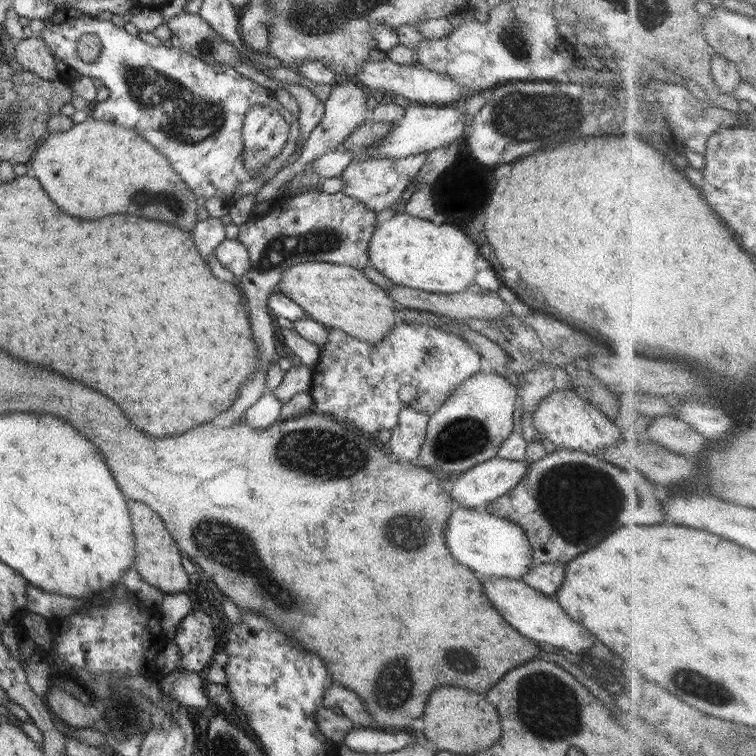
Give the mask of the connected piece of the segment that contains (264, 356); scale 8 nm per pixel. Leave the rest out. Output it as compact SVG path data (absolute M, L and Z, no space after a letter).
M319 187L298 190L293 196L279 197L273 201L266 216L248 219L239 226L237 239L246 247L250 255L249 271L240 280L240 290L246 298L246 308L250 316L252 334L256 340L256 348L260 352L260 360L256 372L248 378L248 382L238 390L238 398L226 410L232 422L241 422L246 411L264 396L266 386L265 371L280 356L279 345L274 337L276 316L269 310L268 297L277 291L282 273L292 265L304 262L328 262L351 266L362 270L370 265L368 245L376 224L377 212L369 209L364 203L336 192L326 194Z

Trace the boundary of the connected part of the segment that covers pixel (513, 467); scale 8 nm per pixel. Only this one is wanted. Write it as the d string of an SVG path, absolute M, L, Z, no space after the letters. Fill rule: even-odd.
M494 457L458 474L449 489L454 504L471 509L484 510L496 497L514 488L527 471L529 462Z

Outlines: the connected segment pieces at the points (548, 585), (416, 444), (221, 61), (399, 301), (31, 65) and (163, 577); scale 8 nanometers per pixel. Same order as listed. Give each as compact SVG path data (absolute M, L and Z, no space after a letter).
M548 562L532 567L521 580L544 594L554 596L560 588L567 562Z
M406 406L399 412L398 424L390 430L390 452L400 460L418 460L427 435L429 416Z
M182 11L170 18L167 25L172 31L170 40L173 46L187 52L190 56L203 60L206 64L234 66L243 62L241 51L220 33L217 33L199 14Z
M475 282L466 290L452 294L434 294L433 292L424 292L424 290L416 290L416 288L404 288L404 286L394 286L394 288L386 289L386 291L400 309L428 311L452 319L498 320L500 317L513 315L508 303L502 301L496 291L482 289Z
M37 35L26 37L16 44L14 59L22 64L26 71L46 80L59 80L55 56L50 49L42 37Z
M128 502L130 518L132 518L133 534L135 536L135 559L133 568L151 586L163 593L176 594L184 592L190 586L189 575L184 570L180 560L184 555L176 546L176 541L166 530L160 516L140 502Z

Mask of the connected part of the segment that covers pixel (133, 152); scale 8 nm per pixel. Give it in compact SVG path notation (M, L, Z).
M88 117L85 122L72 126L70 130L49 134L48 138L44 139L36 148L29 163L26 163L25 165L28 167L30 175L37 178L39 184L44 186L44 190L46 190L48 196L56 202L56 206L58 206L62 212L66 212L66 214L70 214L70 216L76 216L76 218L84 218L84 220L100 220L100 218L104 218L104 216L108 216L108 214L132 214L132 216L142 216L142 218L150 218L150 220L168 222L168 224L178 226L178 228L182 228L182 230L192 230L198 222L198 218L196 217L197 210L200 208L196 201L198 196L192 192L181 179L181 176L171 167L166 156L163 156L154 145L149 144L144 138L142 138L142 136L136 134L134 130L123 128L119 125L106 123L99 119Z

